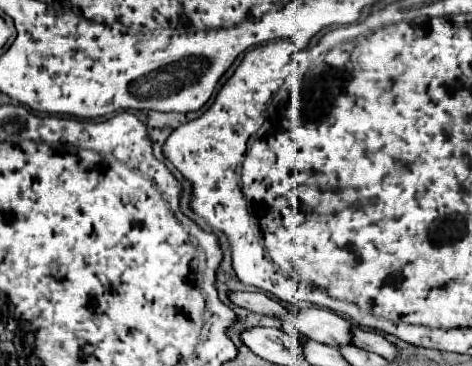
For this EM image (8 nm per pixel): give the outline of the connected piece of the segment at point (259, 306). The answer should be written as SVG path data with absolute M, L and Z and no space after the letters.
M230 292L230 296L236 306L242 306L246 310L252 310L252 312L258 312L264 316L274 318L274 316L288 312L280 302L276 302L274 298L270 298L262 292Z

